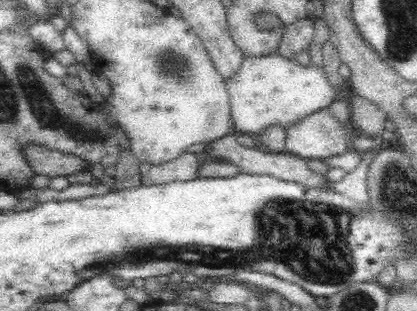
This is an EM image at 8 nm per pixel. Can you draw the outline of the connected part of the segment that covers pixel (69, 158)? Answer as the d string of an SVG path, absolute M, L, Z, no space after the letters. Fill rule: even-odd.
M28 148L26 150L28 163L36 169L37 174L49 177L70 176L78 172L86 172L91 166L88 159L74 153L63 153L43 148Z

